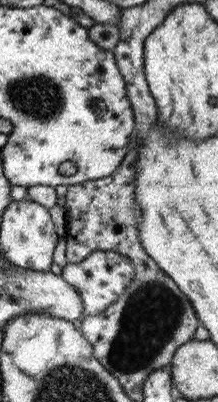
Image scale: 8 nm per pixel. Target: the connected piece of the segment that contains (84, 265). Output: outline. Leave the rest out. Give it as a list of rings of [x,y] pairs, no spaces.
[[[96,251],[85,256],[76,264],[67,263],[61,268],[60,276],[78,293],[82,301],[83,316],[101,313],[116,300],[128,284],[131,284],[135,270],[130,259],[110,251]]]

